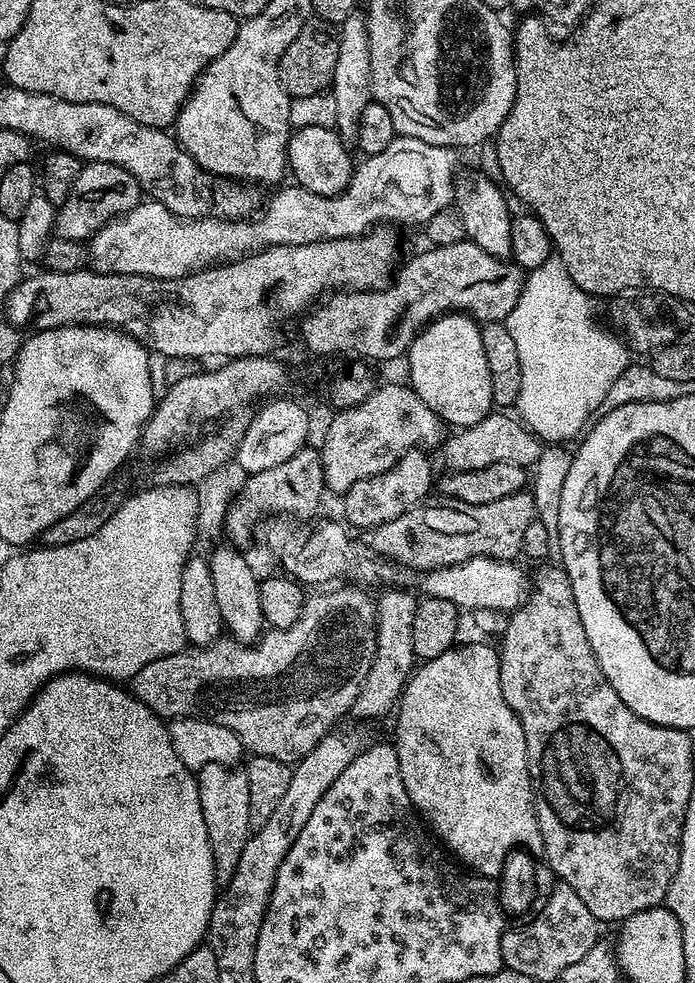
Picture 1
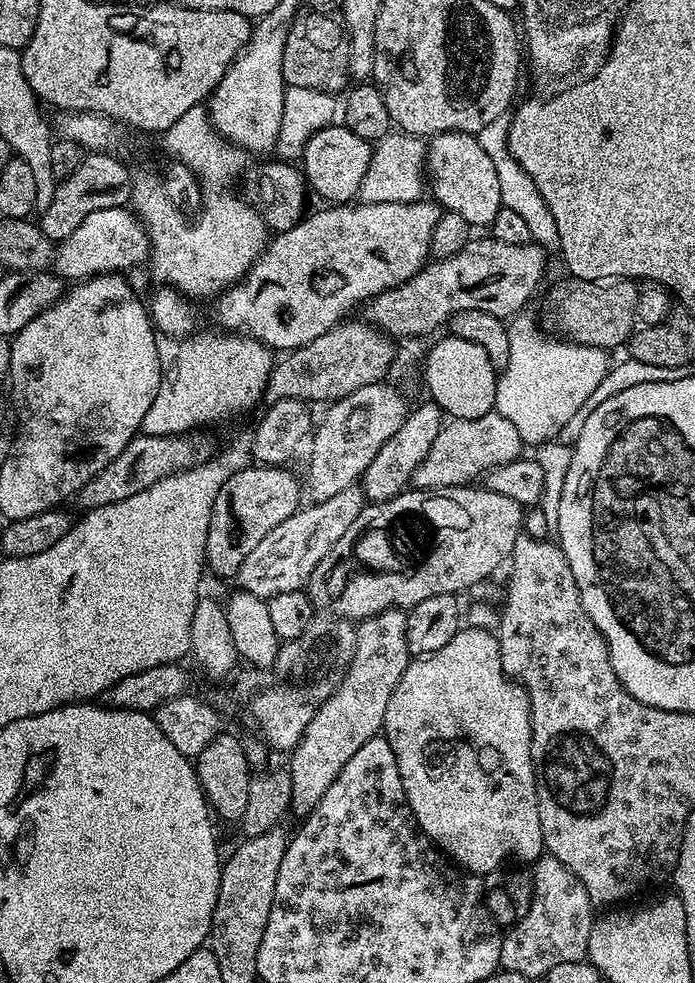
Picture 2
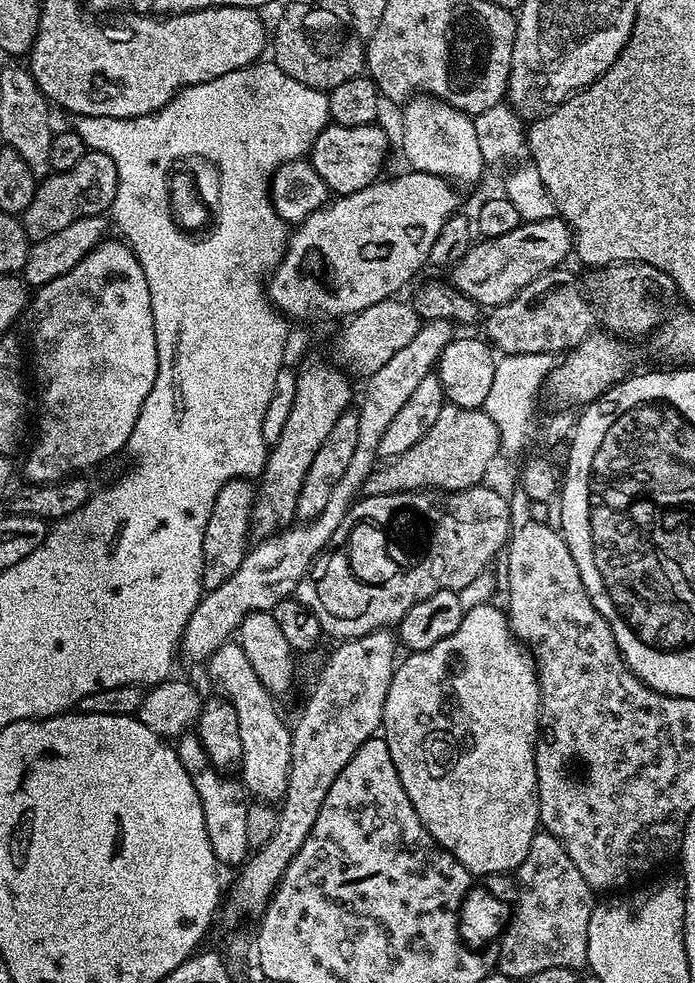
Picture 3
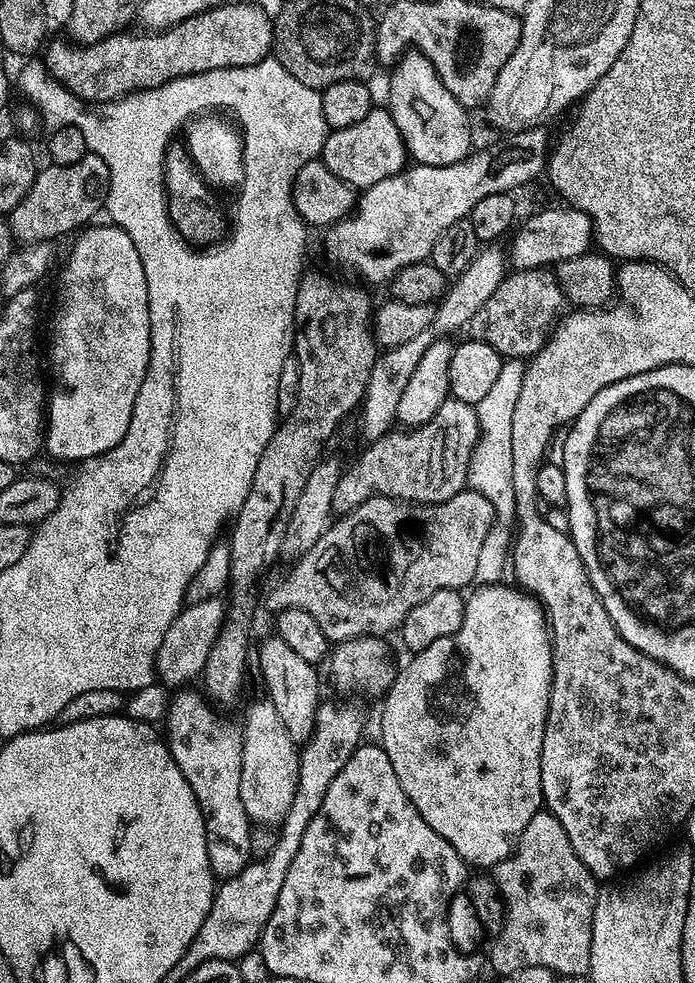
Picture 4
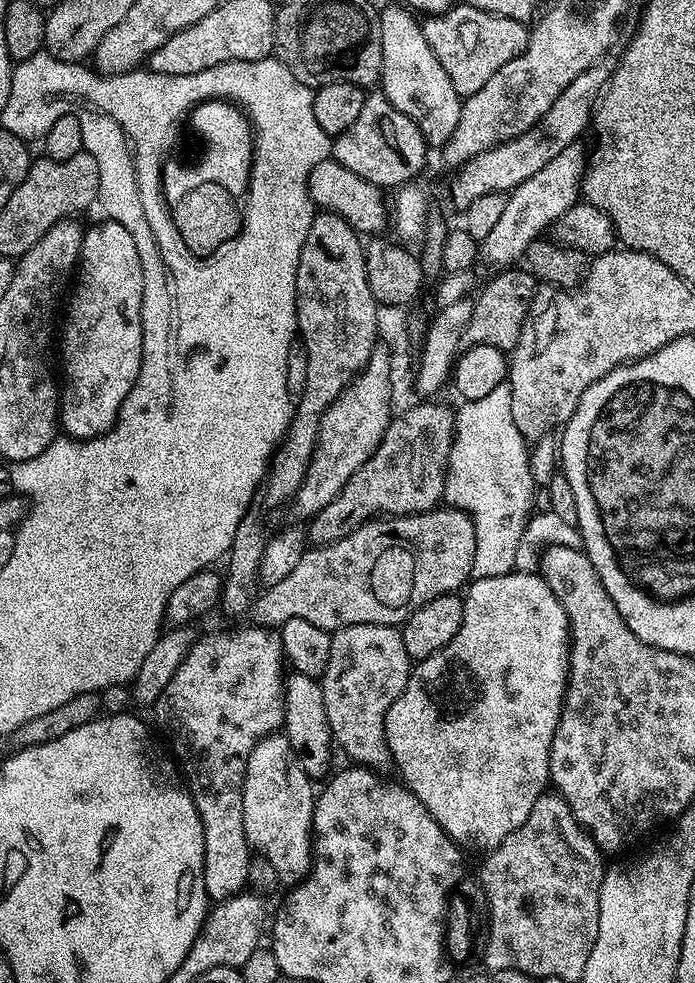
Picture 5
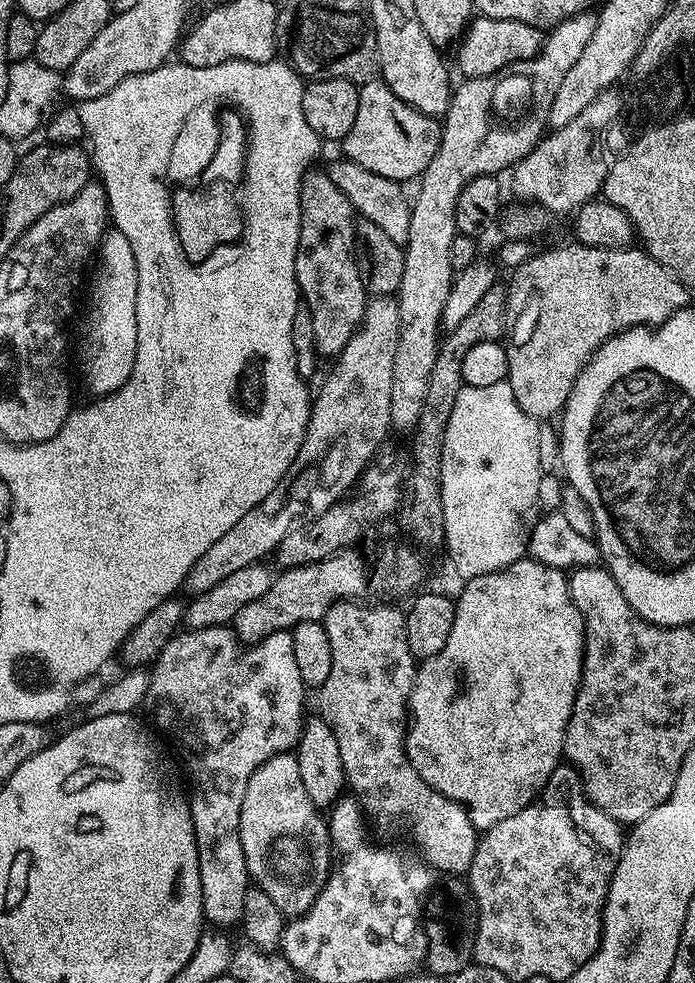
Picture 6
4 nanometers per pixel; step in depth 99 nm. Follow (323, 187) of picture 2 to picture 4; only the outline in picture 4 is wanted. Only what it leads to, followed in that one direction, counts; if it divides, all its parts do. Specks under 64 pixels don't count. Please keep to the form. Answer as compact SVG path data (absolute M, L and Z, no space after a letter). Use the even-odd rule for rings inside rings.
M373 106L370 114L362 118L362 122L354 122L354 126L329 131L319 159L342 182L348 183L355 190L363 190L374 186L374 182L382 182L382 178L390 178L404 171L406 149L392 113L387 107Z

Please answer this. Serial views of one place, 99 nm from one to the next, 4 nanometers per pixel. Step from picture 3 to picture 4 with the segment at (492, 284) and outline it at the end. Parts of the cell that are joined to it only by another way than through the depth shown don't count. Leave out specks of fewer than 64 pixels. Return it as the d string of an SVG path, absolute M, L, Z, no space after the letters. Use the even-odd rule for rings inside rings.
M559 207L544 208L541 212L534 213L524 225L521 223L511 233L512 249L507 249L506 256L513 269L557 266L564 260L574 259L593 247L594 237L590 218L577 208Z

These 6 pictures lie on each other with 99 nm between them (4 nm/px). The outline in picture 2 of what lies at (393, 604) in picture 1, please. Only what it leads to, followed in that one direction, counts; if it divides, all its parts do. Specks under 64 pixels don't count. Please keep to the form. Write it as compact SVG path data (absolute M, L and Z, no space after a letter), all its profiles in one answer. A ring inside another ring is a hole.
M388 608L379 612L377 616L371 616L369 620L359 621L356 628L356 651L352 653L352 660L344 672L339 686L334 690L330 698L310 718L310 726L302 734L302 738L296 743L290 753L292 761L286 764L286 770L290 774L292 783L291 811L297 812L300 818L307 818L316 809L318 802L322 802L322 794L330 790L330 786L342 774L342 766L354 758L354 753L361 746L366 746L370 738L381 735L384 719L386 718L386 706L390 706L390 694L394 694L394 686L402 678L410 657L406 646L406 615L399 608Z

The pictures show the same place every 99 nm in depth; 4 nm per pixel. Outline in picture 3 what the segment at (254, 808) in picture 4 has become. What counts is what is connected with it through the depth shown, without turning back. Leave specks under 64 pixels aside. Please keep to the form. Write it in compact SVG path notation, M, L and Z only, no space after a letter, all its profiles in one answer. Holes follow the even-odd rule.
M229 642L214 650L206 661L206 667L220 691L217 693L232 704L238 714L238 734L242 734L244 755L238 768L239 771L244 771L243 787L247 791L249 788L256 795L253 797L260 802L283 800L290 774L292 734L289 725L284 725L284 720L276 709L277 701L262 686L262 682L258 682L258 674L254 674L254 666L250 666L239 642Z

